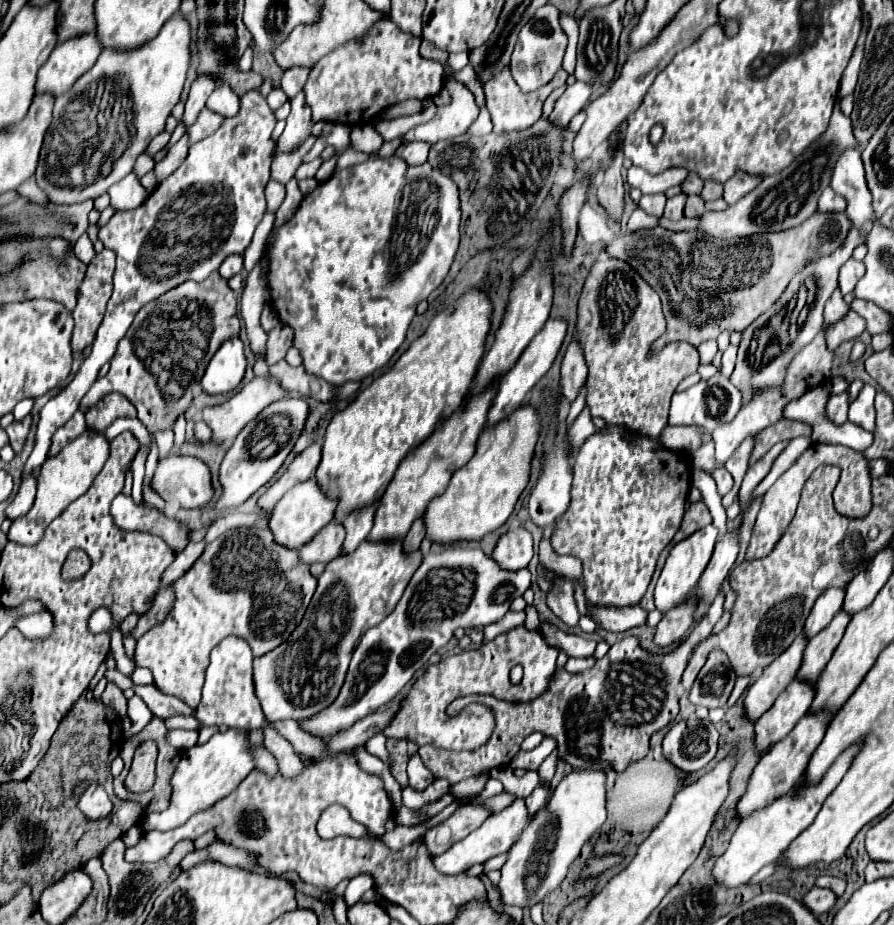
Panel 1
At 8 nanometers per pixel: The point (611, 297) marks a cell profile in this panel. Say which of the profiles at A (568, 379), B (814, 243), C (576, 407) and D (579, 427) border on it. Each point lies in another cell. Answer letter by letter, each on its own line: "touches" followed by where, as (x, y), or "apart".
A: touches (583, 359)
B: touches (645, 283)
C: touches (585, 396)
D: touches (589, 412)

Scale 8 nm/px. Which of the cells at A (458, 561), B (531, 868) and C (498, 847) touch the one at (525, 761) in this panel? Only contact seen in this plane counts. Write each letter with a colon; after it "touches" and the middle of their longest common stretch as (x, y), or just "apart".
A: apart
B: apart
C: apart

